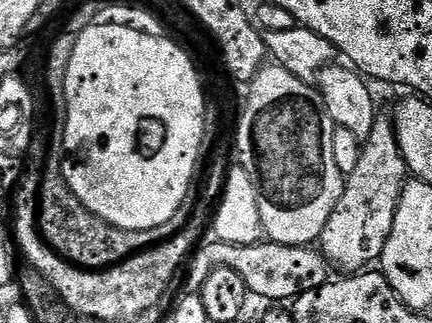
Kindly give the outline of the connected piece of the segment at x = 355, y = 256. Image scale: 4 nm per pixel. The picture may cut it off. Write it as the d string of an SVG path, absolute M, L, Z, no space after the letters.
M375 119L372 134L362 141L362 153L356 170L345 177L346 185L342 191L328 226L324 226L320 251L327 265L343 268L346 274L357 274L369 269L370 264L379 259L388 242L392 230L394 211L400 202L402 186L408 179L408 169L400 154L400 146L394 137L394 126L389 119Z

